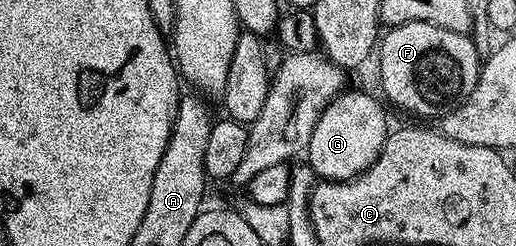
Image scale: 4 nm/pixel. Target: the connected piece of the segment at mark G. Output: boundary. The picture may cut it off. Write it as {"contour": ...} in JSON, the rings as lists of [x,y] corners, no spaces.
{"contour":[[[349,88],[322,111],[306,150],[308,165],[325,181],[349,181],[366,171],[378,159],[390,132],[384,109],[368,93]]]}

